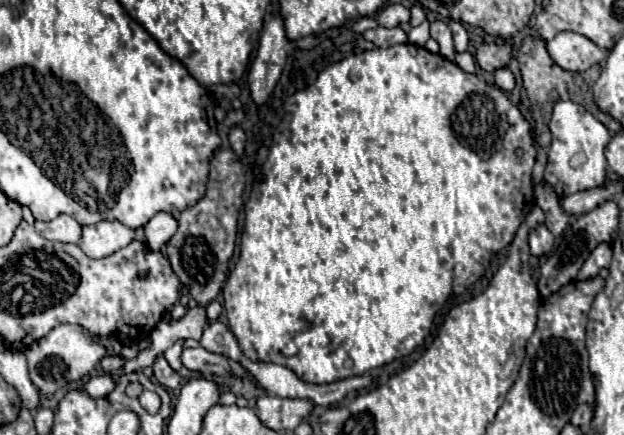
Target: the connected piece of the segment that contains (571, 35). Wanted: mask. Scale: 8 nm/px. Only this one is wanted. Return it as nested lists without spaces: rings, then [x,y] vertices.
[[[560,32],[548,44],[552,60],[570,72],[584,72],[606,58],[606,52],[598,48],[590,38],[576,32]]]

